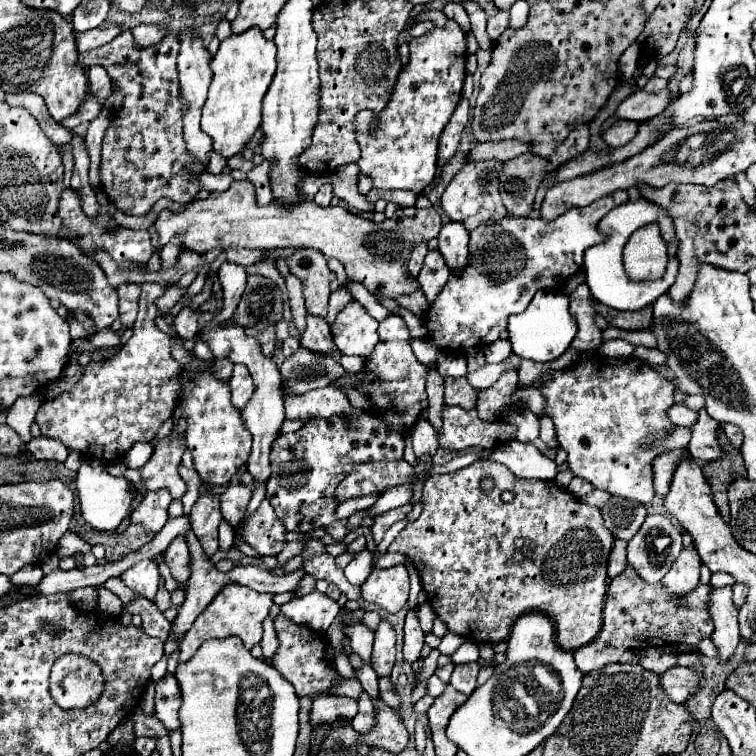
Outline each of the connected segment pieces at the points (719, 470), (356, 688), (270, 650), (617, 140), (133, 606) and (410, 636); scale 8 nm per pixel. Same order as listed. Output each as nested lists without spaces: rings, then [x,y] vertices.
[[[734,449],[734,453],[726,453],[724,459],[712,461],[712,463],[704,463],[702,467],[706,481],[712,487],[712,497],[714,503],[720,511],[720,515],[726,519],[726,523],[730,521],[730,509],[728,509],[728,487],[732,481],[746,477],[746,467],[744,467],[744,459],[740,455],[740,451]]]
[[[340,679],[342,683],[340,685],[336,685],[336,687],[332,687],[332,693],[336,693],[336,695],[346,695],[346,697],[352,697],[352,699],[360,699],[360,695],[362,695],[362,685],[360,685],[360,681],[346,681],[346,679]]]
[[[270,615],[264,619],[264,637],[260,641],[260,647],[262,647],[262,653],[264,653],[266,659],[270,659],[276,653],[276,647],[278,647],[278,639],[276,639]]]
[[[618,119],[612,127],[608,127],[606,131],[602,131],[602,139],[610,147],[622,147],[622,145],[626,145],[636,135],[636,131],[638,131],[638,123]]]
[[[140,597],[140,599],[132,601],[132,603],[126,607],[126,611],[130,611],[132,615],[140,615],[140,617],[144,619],[144,631],[146,631],[148,635],[160,637],[162,641],[168,639],[172,623],[158,611],[158,607],[156,607],[152,601]]]
[[[418,607],[410,609],[406,615],[404,625],[404,659],[408,663],[414,663],[420,657],[420,651],[424,647],[424,633],[418,623]]]

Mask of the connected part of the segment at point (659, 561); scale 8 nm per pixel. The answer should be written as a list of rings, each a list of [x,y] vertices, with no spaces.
[[[648,515],[640,531],[634,535],[632,541],[628,541],[626,547],[628,563],[634,565],[634,569],[646,583],[660,581],[668,573],[670,565],[676,561],[680,551],[682,551],[682,533],[666,515]]]

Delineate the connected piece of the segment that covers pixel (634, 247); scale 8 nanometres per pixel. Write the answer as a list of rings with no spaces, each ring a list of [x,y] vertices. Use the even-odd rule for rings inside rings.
[[[654,223],[640,227],[624,247],[624,269],[632,281],[648,281],[664,275],[666,263],[668,253]]]

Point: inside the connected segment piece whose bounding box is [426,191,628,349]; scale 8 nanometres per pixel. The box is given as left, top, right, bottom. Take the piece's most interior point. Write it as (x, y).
(520, 255)

